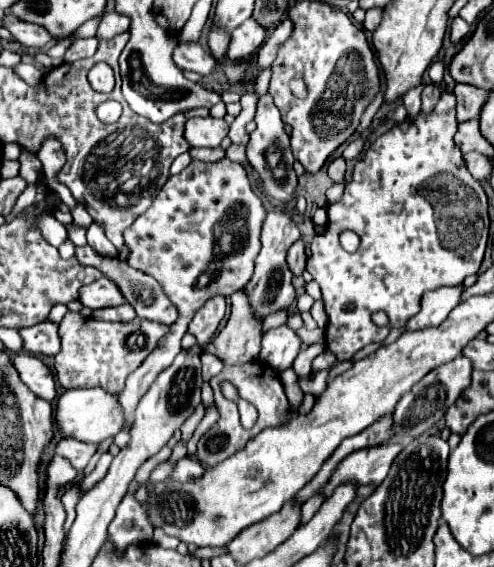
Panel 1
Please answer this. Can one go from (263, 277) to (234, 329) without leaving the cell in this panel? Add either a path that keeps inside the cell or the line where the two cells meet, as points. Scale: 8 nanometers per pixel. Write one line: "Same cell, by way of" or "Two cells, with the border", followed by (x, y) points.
Two cells, with the border (242, 290), (247, 295), (249, 304), (251, 304), (251, 308), (253, 314), (255, 315), (255, 318), (262, 322)

